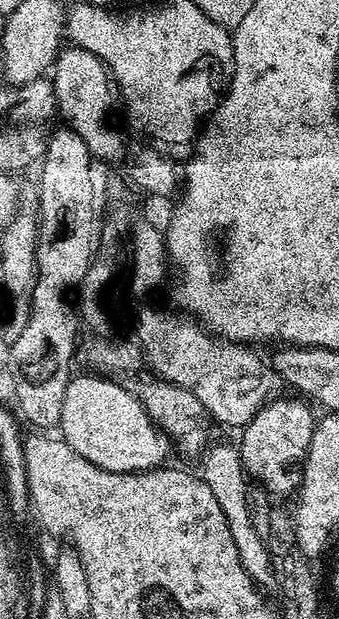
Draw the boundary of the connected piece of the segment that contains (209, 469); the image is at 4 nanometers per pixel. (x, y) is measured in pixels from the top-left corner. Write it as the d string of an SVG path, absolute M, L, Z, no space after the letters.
M219 441L216 445L215 442L208 444L201 458L201 464L203 464L201 470L203 482L209 487L209 491L213 491L217 503L221 503L221 511L225 511L225 519L229 523L229 535L233 535L233 543L237 543L237 555L241 559L241 567L245 567L245 571L255 580L260 590L278 590L279 580L275 578L271 556L265 543L261 543L261 535L257 535L257 527L253 527L249 496L247 497L249 478L239 457L238 448L227 441Z

